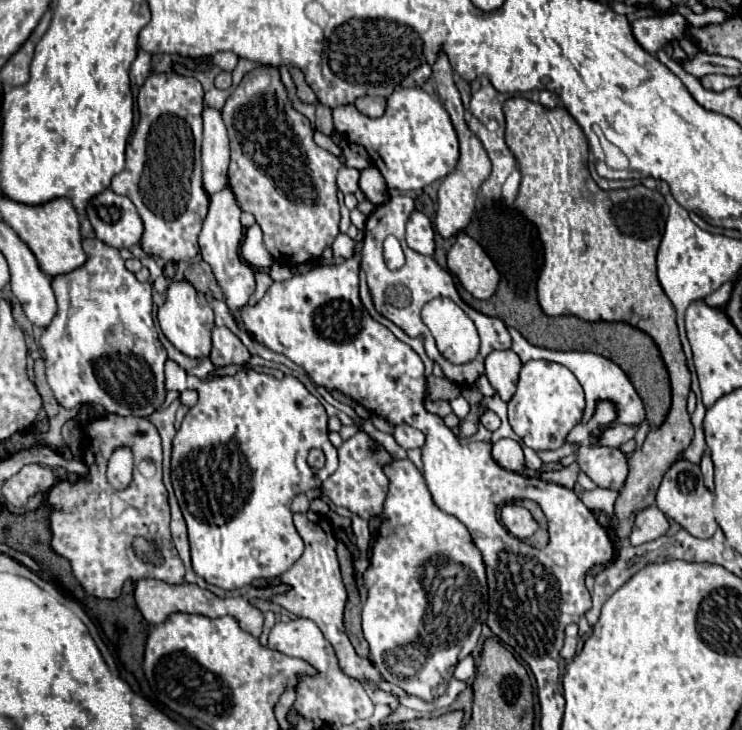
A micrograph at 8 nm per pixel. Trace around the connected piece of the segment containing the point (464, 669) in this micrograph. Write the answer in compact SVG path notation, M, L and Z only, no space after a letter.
M469 655L469 657L465 657L465 659L455 667L453 677L459 679L459 681L467 681L467 679L471 679L473 675L475 675L475 661L473 661L473 657Z

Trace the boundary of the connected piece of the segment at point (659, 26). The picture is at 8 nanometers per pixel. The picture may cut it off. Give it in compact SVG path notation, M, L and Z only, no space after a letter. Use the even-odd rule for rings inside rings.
M673 13L673 15L663 15L663 17L635 19L631 23L631 31L633 31L635 41L651 55L655 55L665 43L679 39L685 53L693 57L699 53L699 49L693 49L693 45L689 45L689 41L681 37L681 25L685 25L685 17L681 17L679 13Z

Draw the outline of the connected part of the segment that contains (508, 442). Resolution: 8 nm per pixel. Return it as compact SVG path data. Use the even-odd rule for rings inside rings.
M499 439L497 443L493 443L493 459L515 473L521 473L521 469L525 467L525 459L523 459L523 449L517 441L513 439Z

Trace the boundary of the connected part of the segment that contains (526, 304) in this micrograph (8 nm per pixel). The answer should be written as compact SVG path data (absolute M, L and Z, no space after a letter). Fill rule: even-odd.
M523 273L523 277L519 277L519 281L515 281L521 285L515 285L515 289L513 289L511 281L507 281L505 285L499 287L501 299L499 299L499 293L495 293L491 299L485 299L485 301L479 301L465 291L457 278L454 278L454 281L461 298L469 307L473 307L475 311L485 313L489 317L497 317L497 319L505 315L505 325L515 327L531 345L545 347L545 349L557 349L557 351L591 351L591 353L597 353L597 355L611 359L613 363L617 363L625 371L625 375L633 383L635 391L643 399L643 405L647 411L647 423L651 427L659 427L665 421L669 407L671 407L669 373L665 369L665 363L659 355L657 345L641 329L631 327L627 323L605 323L605 321L589 323L589 321L581 321L579 317L573 317L573 315L549 317L541 311L541 307L537 303L535 287L533 287L535 279L525 277L525 273ZM501 307L505 307L505 309L501 311Z

